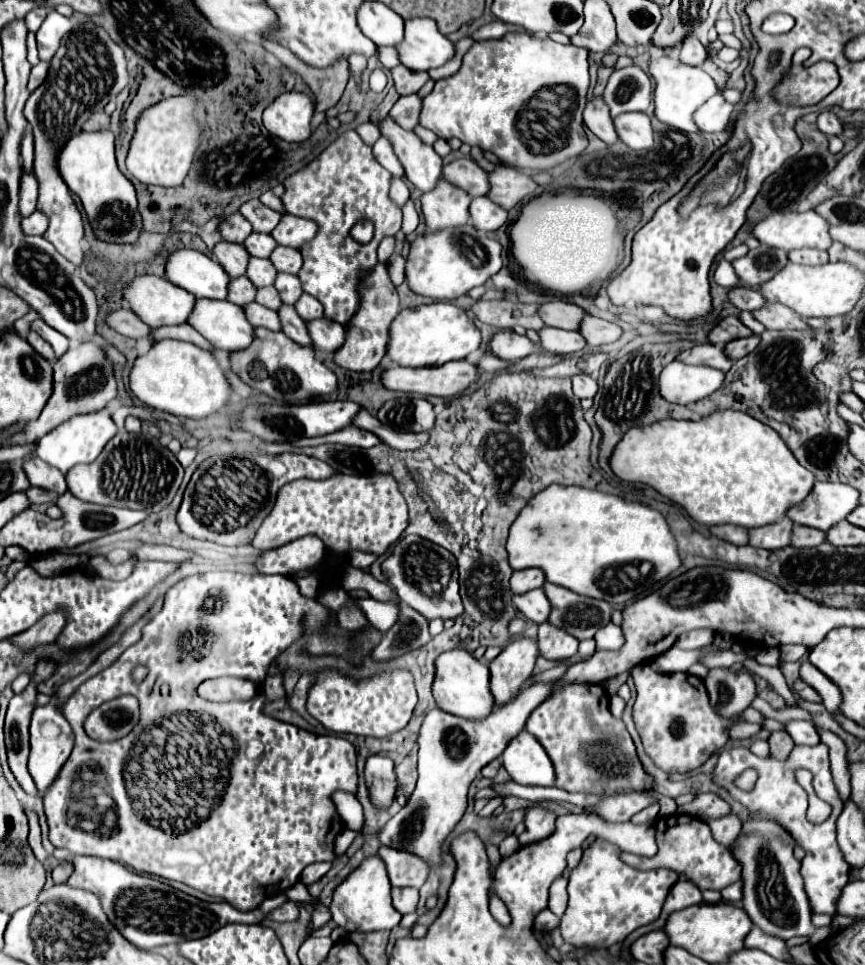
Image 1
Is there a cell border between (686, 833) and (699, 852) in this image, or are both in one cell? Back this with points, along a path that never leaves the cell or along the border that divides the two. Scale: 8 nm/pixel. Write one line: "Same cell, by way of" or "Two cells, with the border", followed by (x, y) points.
Same cell, by way of (694, 840)

